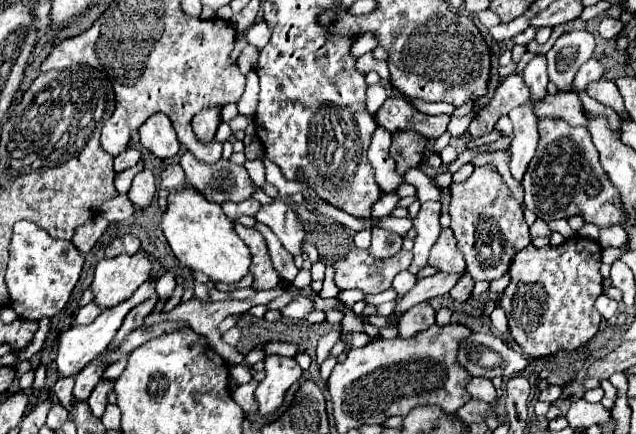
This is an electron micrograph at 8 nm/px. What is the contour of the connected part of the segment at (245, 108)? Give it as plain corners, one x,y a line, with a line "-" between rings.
255,70
246,75
245,91
237,102
238,112
241,115
253,118
258,105
259,78

